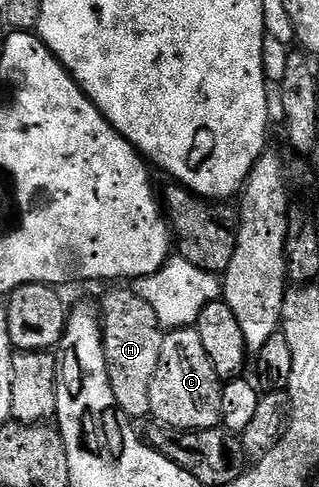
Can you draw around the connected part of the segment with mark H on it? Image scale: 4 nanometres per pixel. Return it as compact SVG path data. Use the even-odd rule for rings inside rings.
M137 289L110 290L100 301L100 317L102 319L102 347L108 364L108 380L112 384L112 396L116 396L116 404L131 420L139 420L150 414L149 388L160 361L160 348L164 327L156 320L156 312L138 295Z

